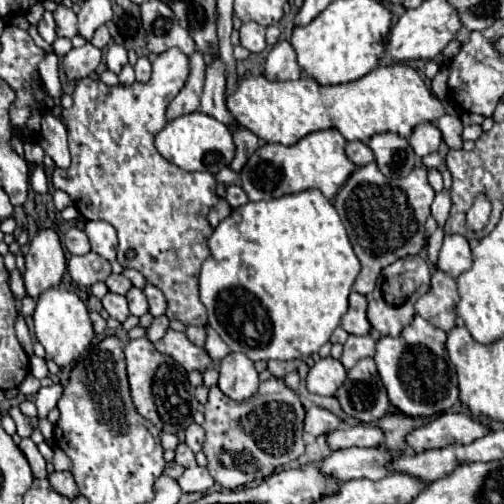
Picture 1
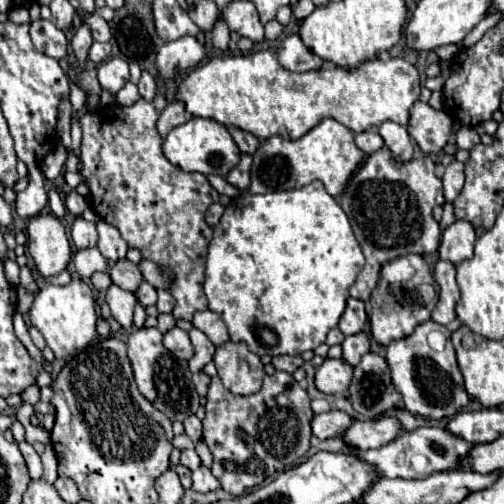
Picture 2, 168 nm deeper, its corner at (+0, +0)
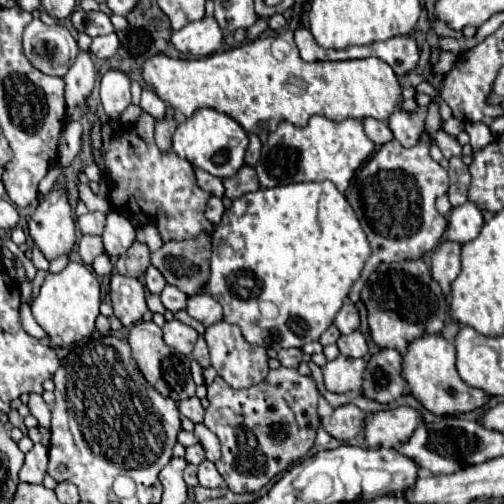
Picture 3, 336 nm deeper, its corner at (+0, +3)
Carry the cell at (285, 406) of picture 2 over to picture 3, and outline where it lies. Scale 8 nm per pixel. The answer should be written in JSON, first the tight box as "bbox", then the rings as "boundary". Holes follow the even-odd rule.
{"bbox":[205,367,319,493],"boundary":[[[279,367],[275,371],[269,371],[269,375],[261,383],[249,389],[231,389],[221,377],[215,377],[215,381],[207,387],[207,399],[209,407],[205,409],[205,425],[221,441],[221,459],[215,465],[233,493],[259,491],[275,475],[287,471],[291,463],[307,455],[307,451],[313,447],[315,431],[319,427],[319,391],[313,377],[303,377],[297,373],[297,369]]]}

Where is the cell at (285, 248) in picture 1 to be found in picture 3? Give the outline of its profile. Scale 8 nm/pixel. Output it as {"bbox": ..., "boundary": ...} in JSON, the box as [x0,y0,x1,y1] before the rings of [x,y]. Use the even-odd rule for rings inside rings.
{"bbox":[209,181,371,351],"boundary":[[[331,181],[289,183],[273,189],[259,189],[235,199],[215,227],[209,293],[223,307],[223,319],[239,325],[249,343],[267,349],[273,347],[275,351],[303,347],[311,341],[319,341],[321,333],[333,323],[369,255],[371,247],[353,207]],[[265,301],[279,309],[275,319],[265,319],[261,315],[259,305]]]}

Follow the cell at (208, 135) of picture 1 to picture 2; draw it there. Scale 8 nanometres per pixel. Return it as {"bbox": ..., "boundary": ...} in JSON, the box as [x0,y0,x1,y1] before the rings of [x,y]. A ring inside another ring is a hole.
{"bbox":[163,118,241,176],"boundary":[[[191,118],[189,122],[175,126],[165,136],[163,154],[171,164],[179,166],[185,172],[201,172],[205,176],[209,176],[209,174],[227,176],[229,170],[237,164],[241,152],[223,124],[219,124],[211,118]]]}

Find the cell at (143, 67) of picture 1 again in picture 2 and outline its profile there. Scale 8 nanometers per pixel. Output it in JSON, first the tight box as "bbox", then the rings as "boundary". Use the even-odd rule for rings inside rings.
{"bbox":[139,70,155,100],"boundary":[[[143,70],[143,74],[141,74],[141,80],[139,80],[139,94],[145,98],[145,100],[153,100],[153,96],[155,96],[155,78],[147,72],[147,70]]]}

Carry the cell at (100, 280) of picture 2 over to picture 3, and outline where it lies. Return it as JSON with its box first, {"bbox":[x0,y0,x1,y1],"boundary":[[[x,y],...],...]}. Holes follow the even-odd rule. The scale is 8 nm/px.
{"bbox":[91,253,113,275],"boundary":[[[101,253],[101,255],[91,263],[91,267],[95,269],[97,275],[111,275],[111,273],[113,273],[113,263],[111,263],[111,259],[109,259],[107,253]]]}

